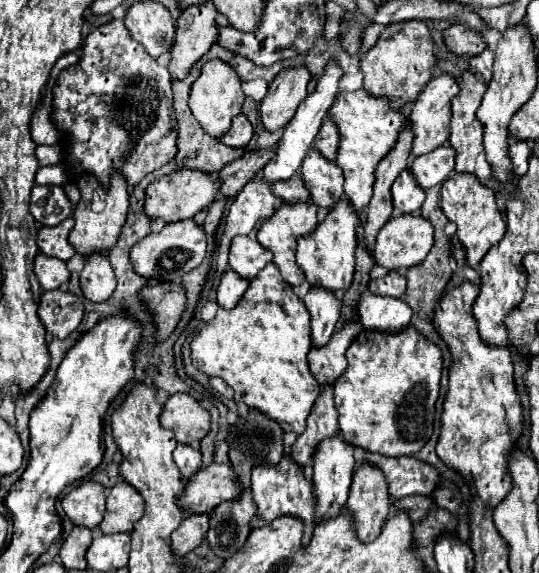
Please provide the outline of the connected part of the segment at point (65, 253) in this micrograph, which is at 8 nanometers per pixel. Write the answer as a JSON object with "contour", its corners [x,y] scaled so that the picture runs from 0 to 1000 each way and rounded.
{"contour":[[[122,380],[119,387],[111,387],[108,394],[82,394],[71,401],[71,433],[74,440],[82,440],[85,447],[104,447],[111,454],[130,454],[141,436],[130,429],[126,422],[126,408],[137,394],[137,380]]]}

